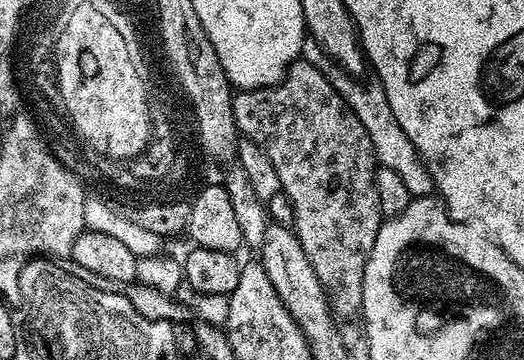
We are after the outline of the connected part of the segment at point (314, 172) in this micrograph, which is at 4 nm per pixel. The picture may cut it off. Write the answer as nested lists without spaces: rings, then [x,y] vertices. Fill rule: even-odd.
[[[303,60],[293,62],[283,80],[275,86],[233,93],[232,111],[237,131],[256,144],[270,160],[274,172],[278,172],[280,189],[292,209],[291,229],[302,244],[302,252],[306,252],[318,280],[328,291],[333,315],[340,320],[355,314],[357,317],[361,313],[366,260],[374,248],[382,221],[376,187],[378,163],[366,128],[362,128],[358,116],[354,116],[344,97],[328,81],[327,73],[320,66],[311,66]]]

